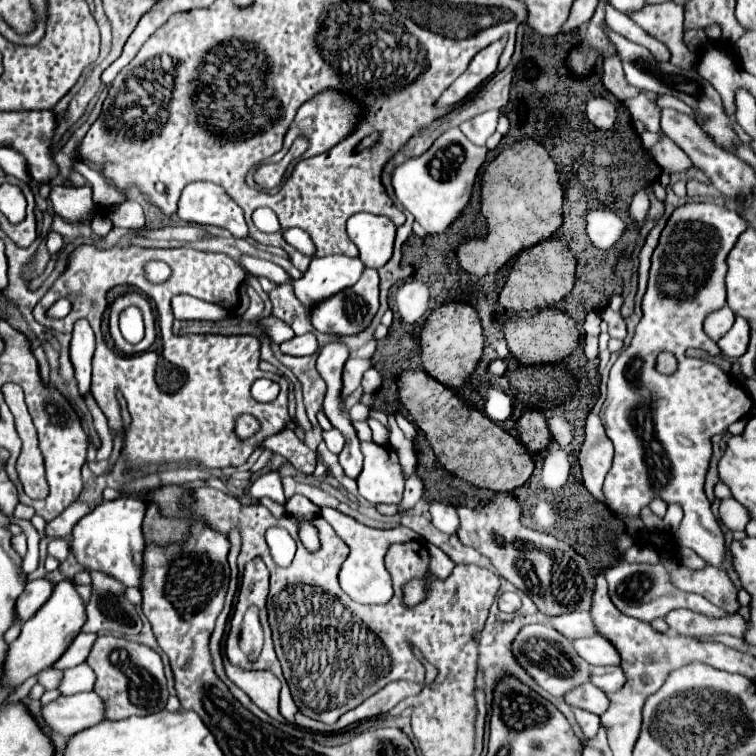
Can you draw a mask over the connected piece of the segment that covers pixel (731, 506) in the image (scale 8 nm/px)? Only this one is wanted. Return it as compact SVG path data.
M730 498L720 502L720 518L722 518L722 524L728 526L730 530L744 530L744 526L750 520L750 512L746 512L742 504Z

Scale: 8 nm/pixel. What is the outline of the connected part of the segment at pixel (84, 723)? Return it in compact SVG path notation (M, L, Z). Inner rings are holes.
M82 692L74 696L62 696L46 706L42 706L44 724L70 738L94 724L100 724L106 716L102 698L96 692Z

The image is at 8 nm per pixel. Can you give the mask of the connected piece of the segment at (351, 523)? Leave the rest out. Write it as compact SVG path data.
M322 508L322 518L336 530L336 534L350 546L350 556L344 562L340 570L340 588L356 602L360 604L386 604L392 598L392 580L388 570L384 568L384 554L392 542L408 542L408 540L420 540L416 532L404 526L396 526L390 530L376 530L370 526L364 526L356 522L352 516L340 514L332 508Z

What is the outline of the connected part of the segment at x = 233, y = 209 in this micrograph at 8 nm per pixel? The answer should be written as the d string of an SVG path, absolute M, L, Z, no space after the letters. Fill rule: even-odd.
M190 182L184 190L182 196L178 200L178 218L184 222L192 222L192 224L214 224L220 228L226 228L232 232L232 236L236 238L246 238L248 236L248 226L244 220L244 212L242 208L226 194L226 190L218 184L210 184L210 182Z

